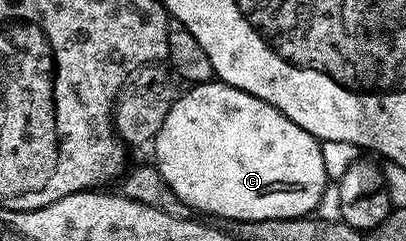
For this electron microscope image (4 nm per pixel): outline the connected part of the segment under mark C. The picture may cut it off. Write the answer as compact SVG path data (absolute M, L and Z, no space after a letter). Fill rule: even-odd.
M210 82L207 84L192 85L181 97L179 95L172 101L170 112L163 121L156 137L151 143L153 149L152 163L159 170L163 182L175 190L175 194L181 199L194 213L206 212L209 216L222 216L225 222L234 220L300 220L316 213L317 203L323 198L323 190L327 183L327 177L323 170L323 154L321 145L303 126L295 126L291 118L287 118L275 106L247 94L230 84L220 82Z

